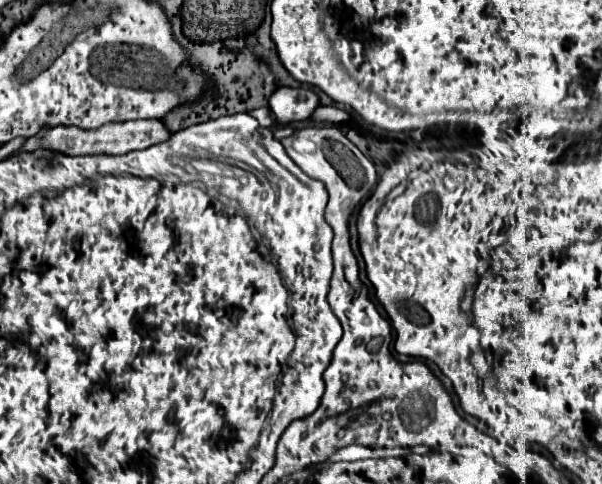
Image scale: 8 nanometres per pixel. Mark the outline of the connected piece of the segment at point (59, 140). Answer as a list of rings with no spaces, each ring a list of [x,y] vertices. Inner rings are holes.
[[[159,119],[107,123],[107,125],[103,125],[99,129],[91,129],[91,131],[85,131],[75,125],[57,125],[43,137],[29,137],[27,143],[19,151],[33,151],[35,147],[45,147],[45,149],[53,149],[53,151],[63,151],[67,155],[95,155],[99,151],[109,153],[109,155],[123,155],[127,151],[147,149],[155,143],[161,143],[163,139],[167,139],[167,135],[171,135],[171,133]]]

